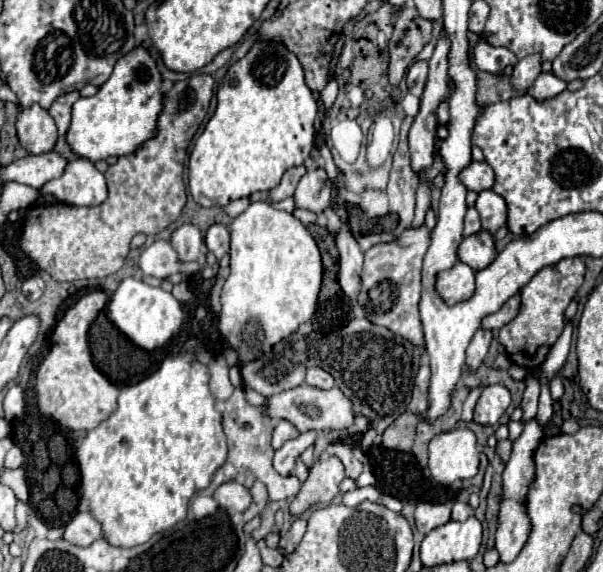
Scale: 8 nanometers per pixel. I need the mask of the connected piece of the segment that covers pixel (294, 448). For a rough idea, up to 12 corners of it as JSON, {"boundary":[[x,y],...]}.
{"boundary":[[302,432],[274,454],[274,468],[290,474],[296,456],[314,444],[316,432]]}

